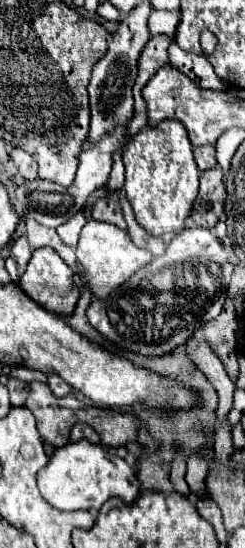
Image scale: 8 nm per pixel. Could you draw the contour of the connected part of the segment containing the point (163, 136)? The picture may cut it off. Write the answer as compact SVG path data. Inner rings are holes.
M162 121L162 125L142 127L126 145L122 161L126 167L124 191L138 223L156 237L184 231L184 221L192 211L200 177L184 125L180 125L180 121Z

